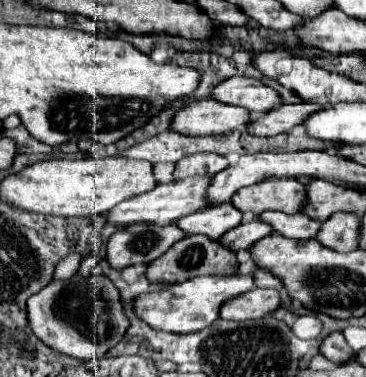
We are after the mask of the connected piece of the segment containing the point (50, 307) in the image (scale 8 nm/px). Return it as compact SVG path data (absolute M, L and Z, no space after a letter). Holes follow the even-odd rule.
M101 271L89 277L75 275L71 281L51 281L43 291L27 301L31 331L51 349L79 359L101 359L115 347L129 329L123 301L117 287ZM97 273L97 277L95 277Z

